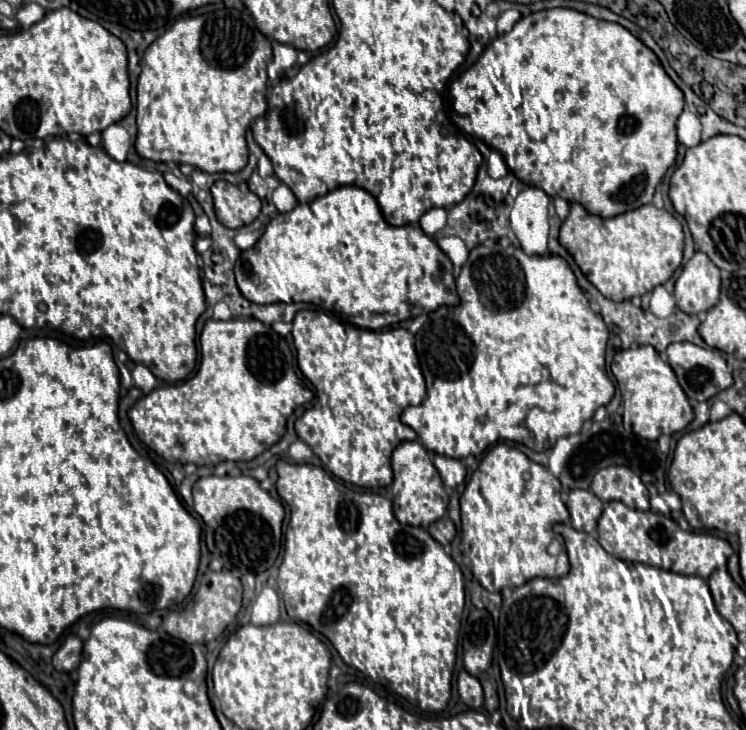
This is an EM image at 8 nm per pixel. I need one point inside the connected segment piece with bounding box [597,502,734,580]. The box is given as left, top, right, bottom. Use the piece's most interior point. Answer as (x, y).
(648, 537)

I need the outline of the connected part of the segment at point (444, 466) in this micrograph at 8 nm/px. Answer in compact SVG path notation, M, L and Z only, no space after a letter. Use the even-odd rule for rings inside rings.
M437 454L437 456L433 458L433 464L435 464L435 468L439 470L445 486L455 488L457 484L461 484L461 482L465 480L465 464L463 464L461 460Z

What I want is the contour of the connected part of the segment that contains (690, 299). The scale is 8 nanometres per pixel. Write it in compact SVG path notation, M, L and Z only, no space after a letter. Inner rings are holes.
M695 252L683 266L675 282L677 308L689 314L699 314L713 308L719 300L721 276L719 268L703 252Z

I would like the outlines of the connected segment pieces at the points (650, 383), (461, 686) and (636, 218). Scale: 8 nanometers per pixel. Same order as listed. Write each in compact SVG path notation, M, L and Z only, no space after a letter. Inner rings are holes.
M637 346L617 352L611 370L622 395L623 426L635 436L641 436L645 440L657 440L661 434L673 434L683 430L693 420L693 410L677 382L673 368L659 358L653 346Z
M459 672L459 678L457 678L457 690L459 690L459 696L461 700L473 708L473 710L479 710L483 706L483 688L479 684L479 680L475 676L471 676L469 672Z
M573 202L569 216L561 224L559 242L569 250L591 284L605 298L615 302L643 296L655 286L665 284L683 260L681 222L653 204L645 204L613 218L601 218L585 212L581 204Z

